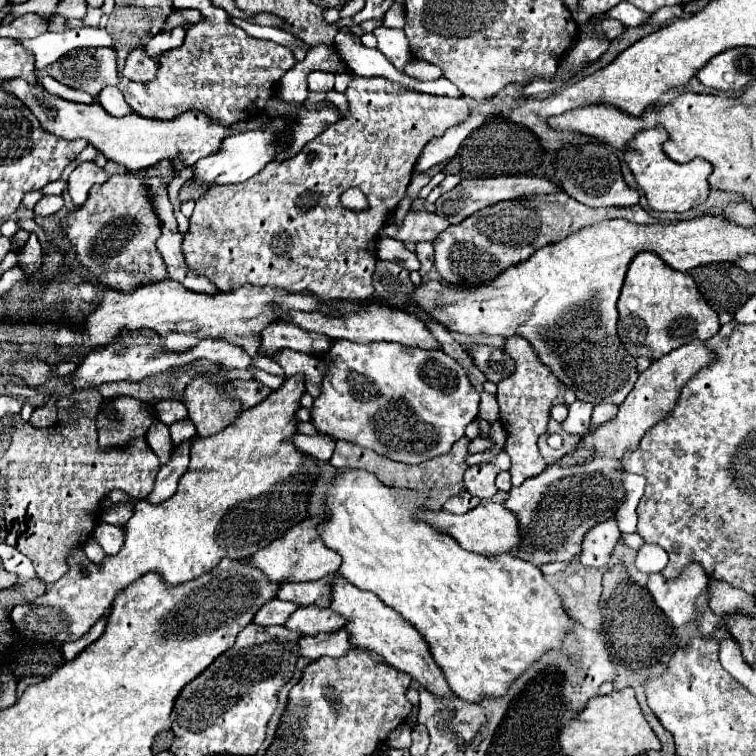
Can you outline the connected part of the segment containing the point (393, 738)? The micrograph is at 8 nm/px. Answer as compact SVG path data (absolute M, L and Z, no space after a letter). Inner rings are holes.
M402 724L402 726L398 726L396 730L392 730L388 736L388 740L386 740L386 744L392 748L392 746L396 746L396 748L408 748L410 746L410 732L412 732L412 728L410 726L406 726L406 724Z

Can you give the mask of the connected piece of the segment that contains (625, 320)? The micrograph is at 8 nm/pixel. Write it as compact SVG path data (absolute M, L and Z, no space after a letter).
M642 252L632 260L620 300L618 300L618 312L620 312L618 336L620 336L622 344L626 346L626 350L634 354L634 358L644 356L648 360L658 360L664 354L672 352L674 348L680 348L680 346L694 342L694 340L708 340L720 330L718 314L706 304L706 300L698 292L692 276L672 270L652 252Z

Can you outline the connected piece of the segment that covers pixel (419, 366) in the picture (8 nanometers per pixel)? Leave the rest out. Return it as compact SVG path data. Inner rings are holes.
M334 340L330 350L318 358L328 366L328 374L322 382L322 394L314 400L312 422L320 432L330 434L336 440L370 448L396 462L422 464L446 454L474 420L476 400L480 400L480 394L470 384L464 368L442 350L404 348L392 342L354 344Z

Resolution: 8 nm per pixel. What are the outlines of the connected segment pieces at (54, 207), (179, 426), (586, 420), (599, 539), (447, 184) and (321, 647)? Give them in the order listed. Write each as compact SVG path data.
M48 195L37 202L33 211L35 216L49 216L59 211L63 205L62 196Z
M182 420L182 422L174 422L170 426L170 438L172 438L172 444L174 448L180 446L182 442L190 440L192 436L196 436L196 428L192 424L192 420Z
M576 400L576 402L570 406L568 418L562 422L562 428L564 428L568 434L576 434L576 436L584 436L584 434L588 434L592 408L594 408L592 404Z
M614 520L610 522L602 522L596 528L592 528L582 542L582 552L578 556L578 560L584 566L594 566L594 568L602 568L610 562L612 550L616 546L616 542L620 540L620 530L616 526Z
M448 174L448 176L442 180L442 184L440 184L440 186L436 186L436 188L430 192L430 196L428 196L426 200L428 200L428 202L436 202L442 194L450 192L458 182L460 182L460 176L452 176L452 174Z
M336 630L328 634L316 634L316 636L304 636L298 642L298 652L300 656L308 656L312 660L320 656L340 656L352 650L352 642L348 642L348 632L346 630Z

